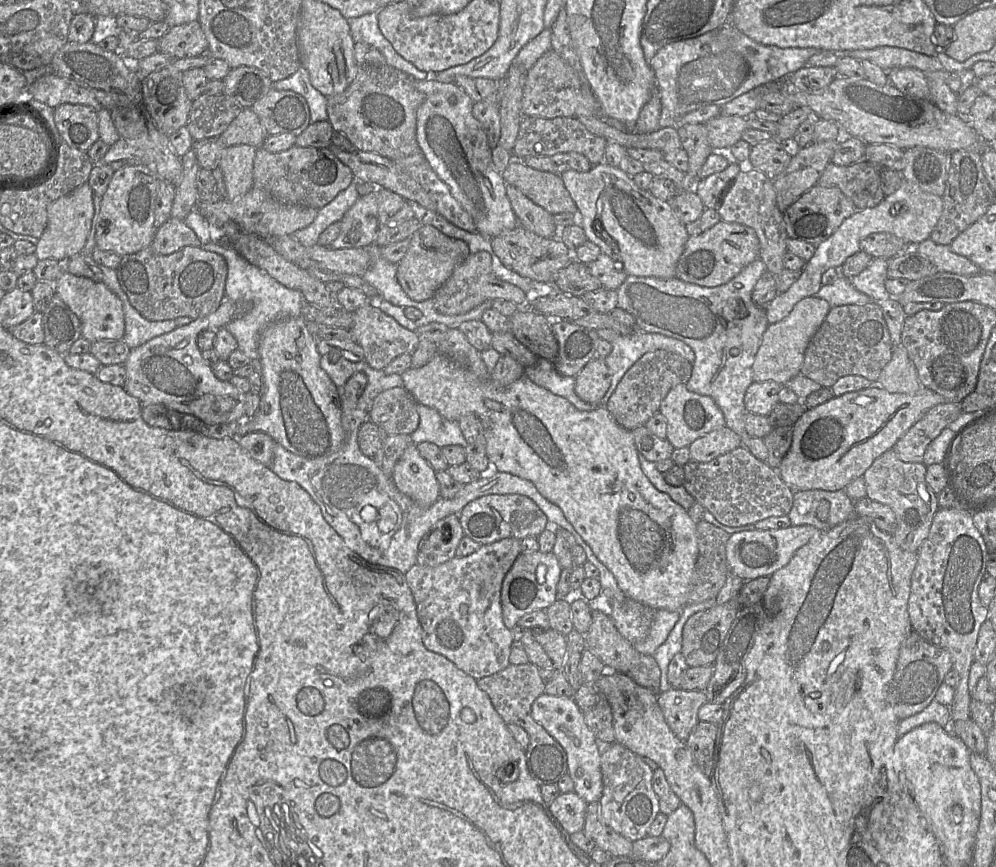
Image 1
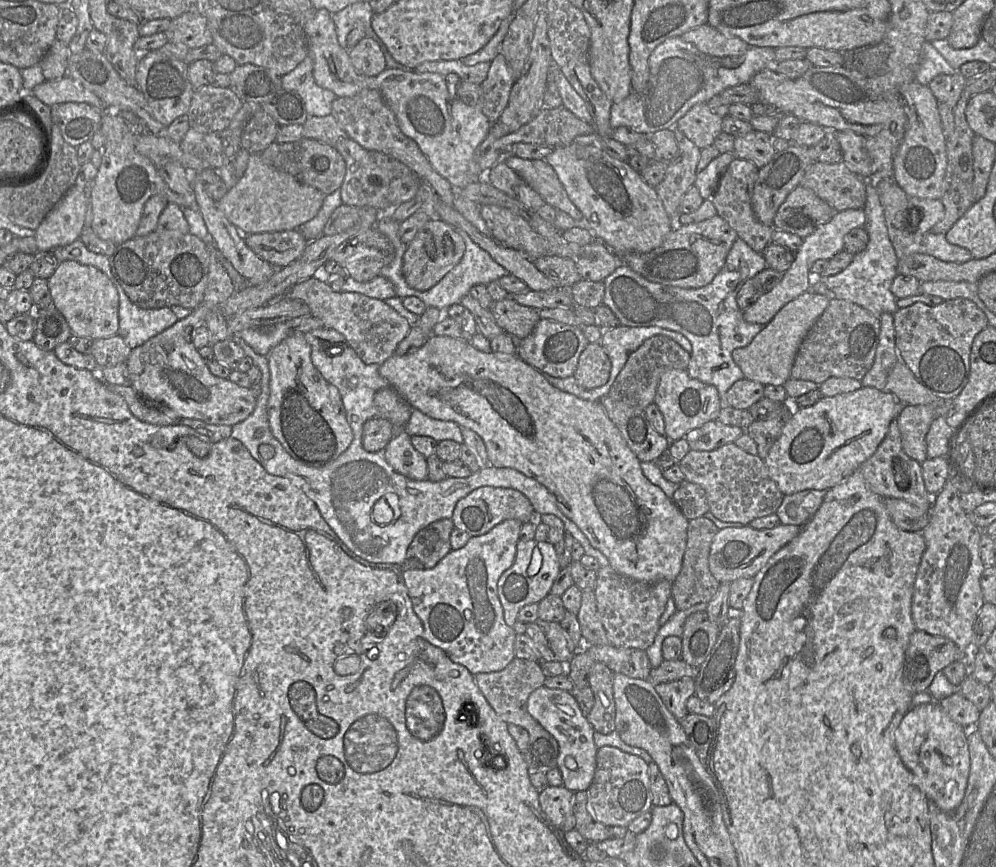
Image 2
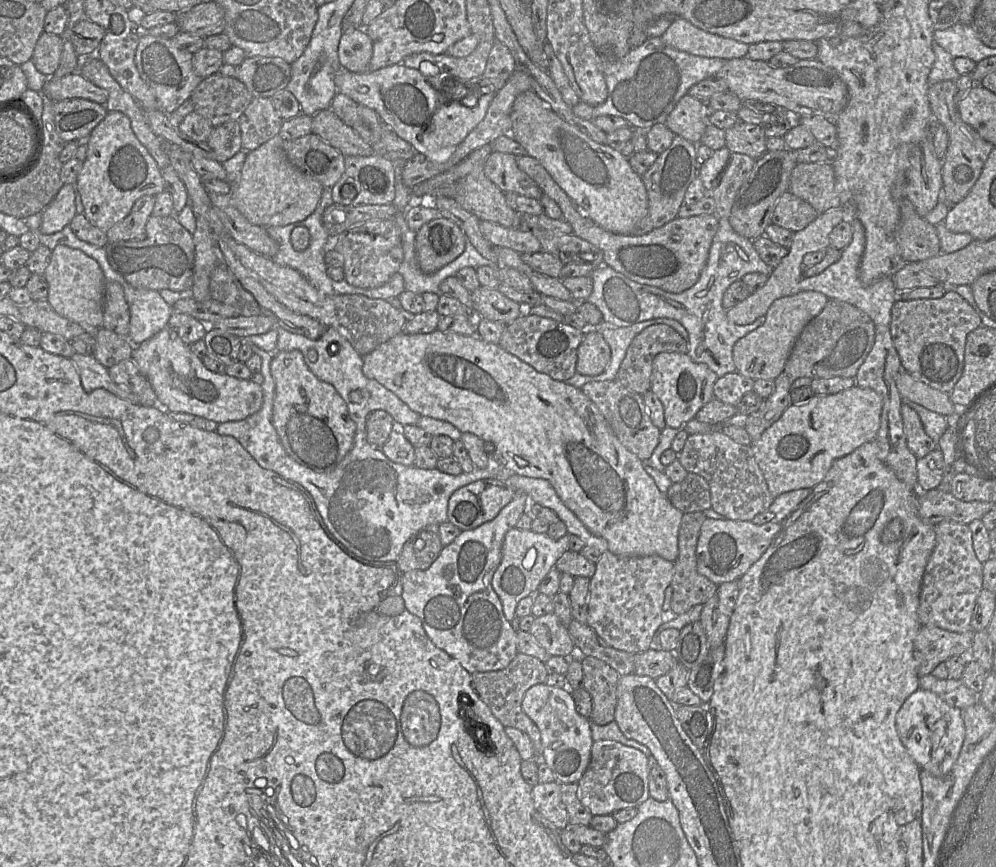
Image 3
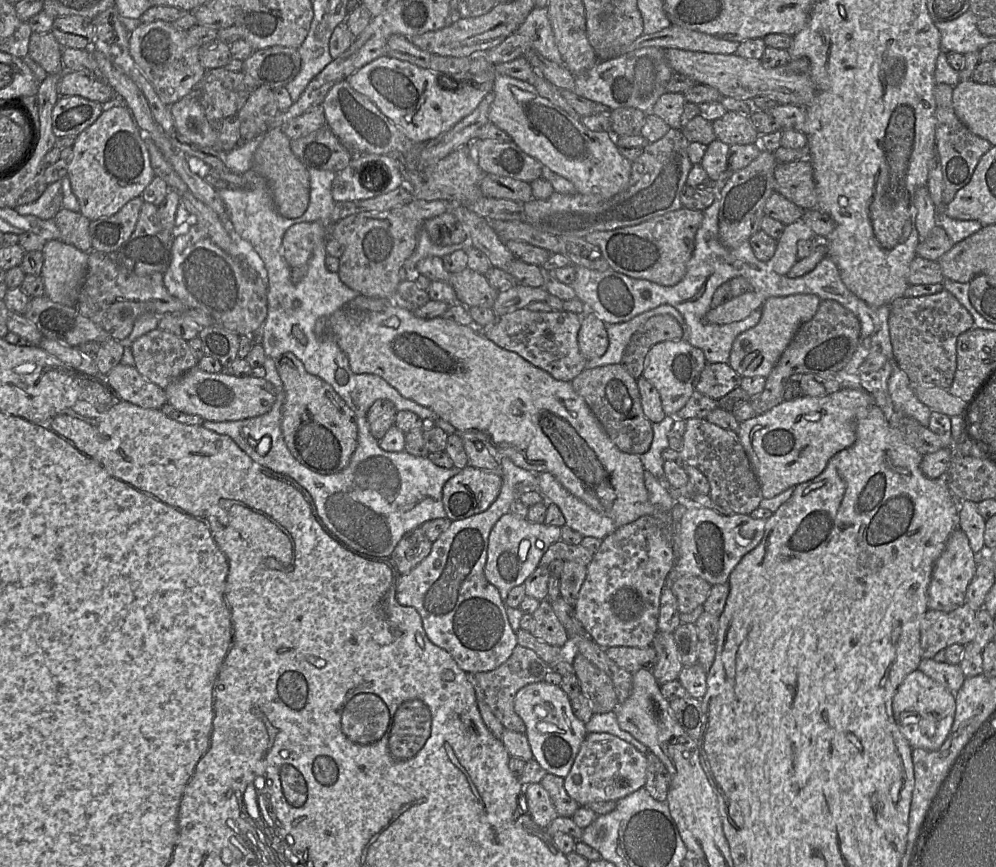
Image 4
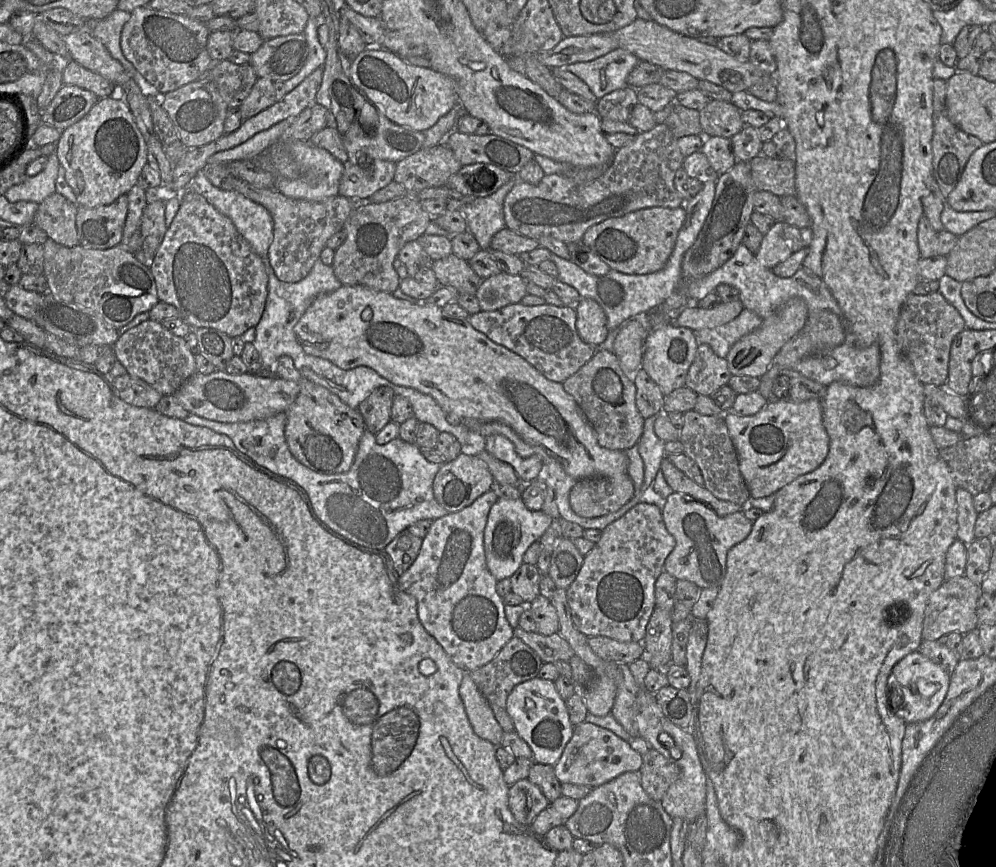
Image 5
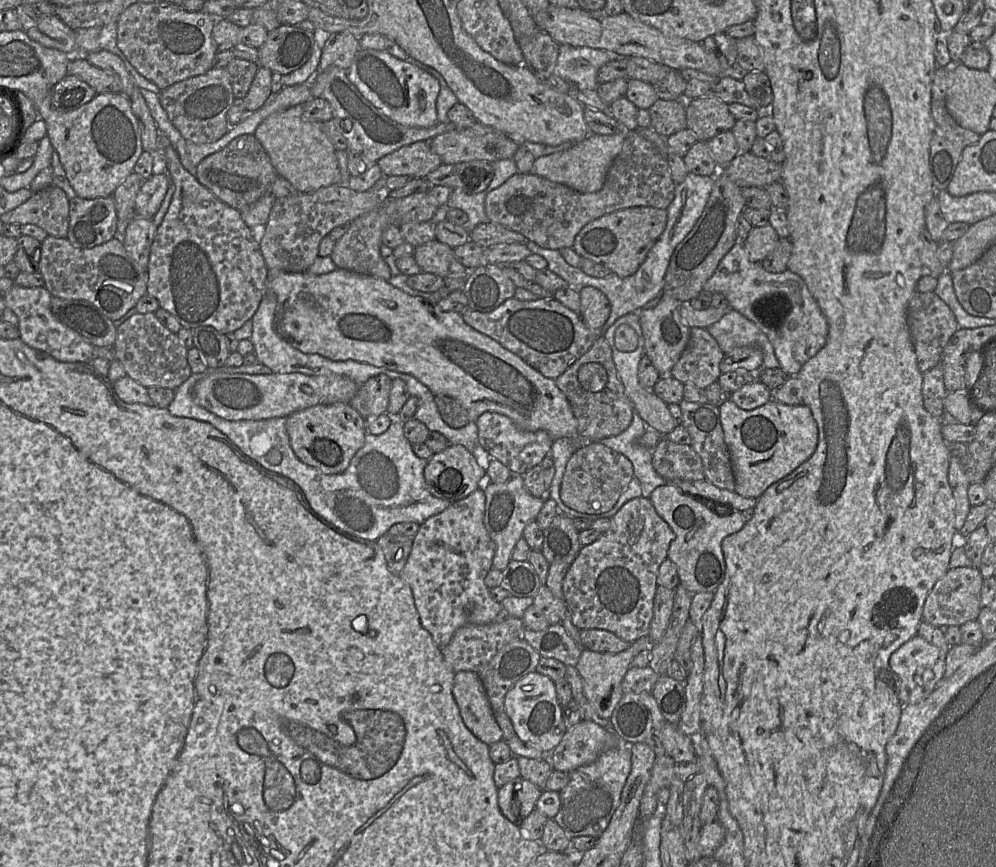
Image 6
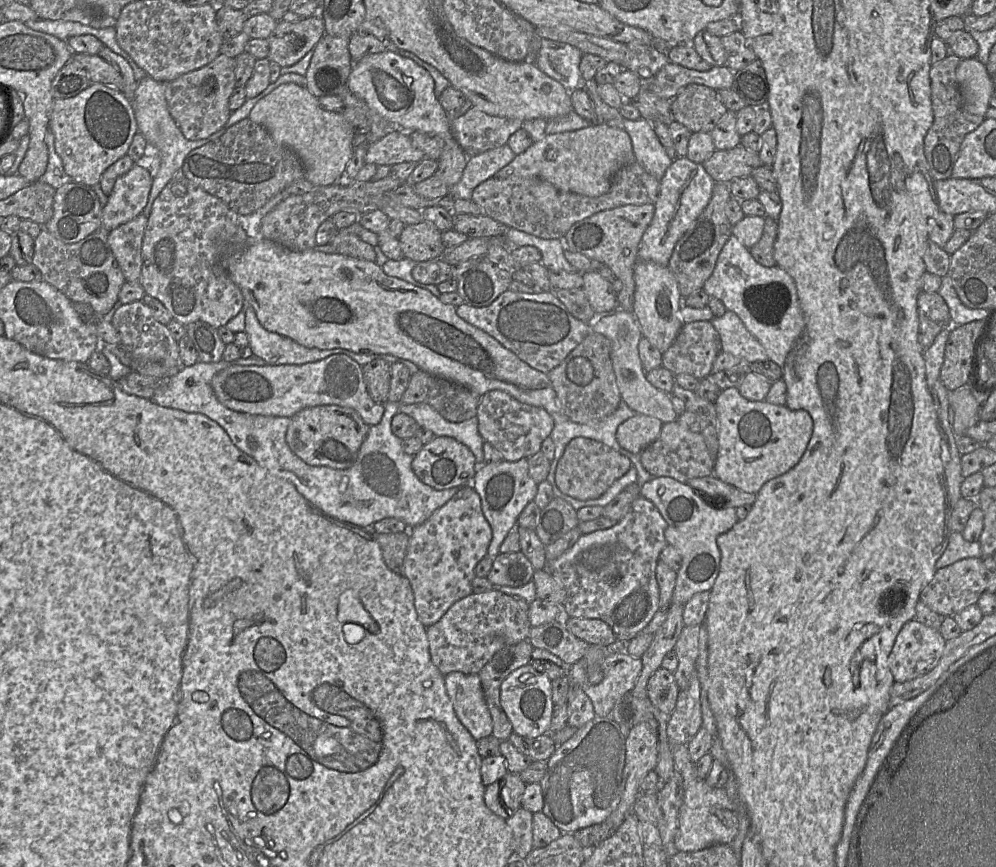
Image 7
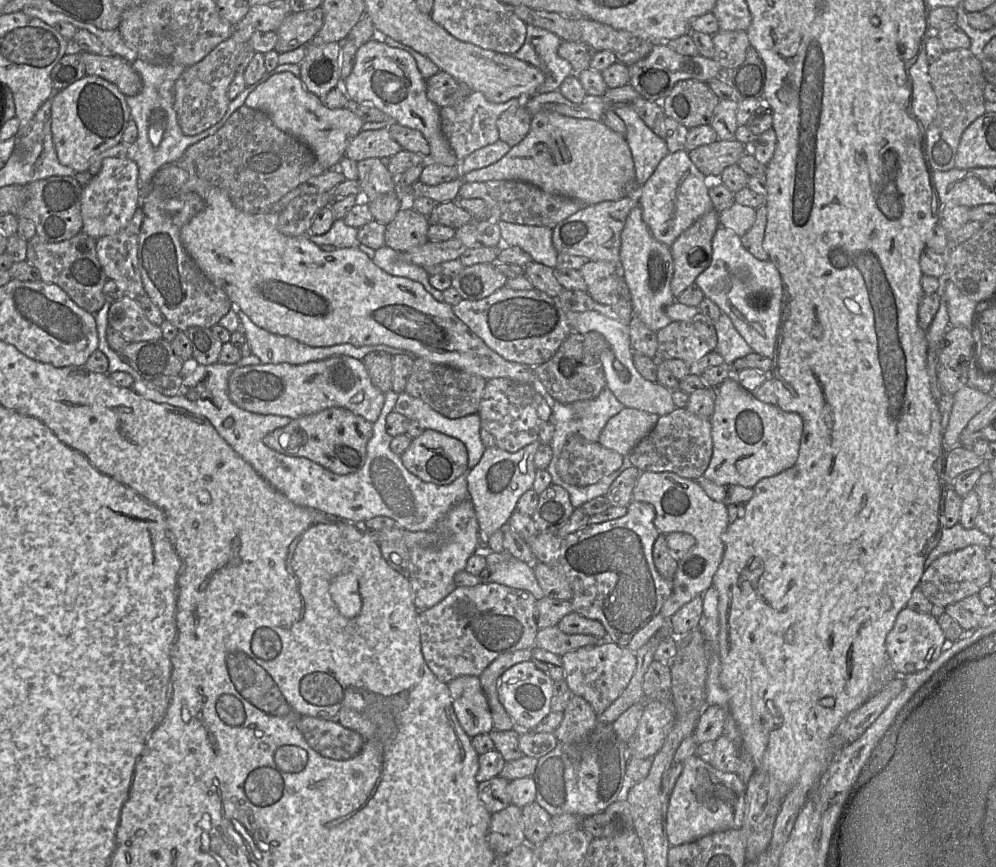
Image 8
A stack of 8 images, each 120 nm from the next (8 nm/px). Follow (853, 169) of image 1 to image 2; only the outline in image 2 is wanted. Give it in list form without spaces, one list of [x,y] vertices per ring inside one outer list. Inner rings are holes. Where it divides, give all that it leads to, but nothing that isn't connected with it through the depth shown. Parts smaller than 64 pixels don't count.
[[[814,162],[800,183],[836,211],[863,208],[866,202],[866,179],[849,169],[845,162]]]

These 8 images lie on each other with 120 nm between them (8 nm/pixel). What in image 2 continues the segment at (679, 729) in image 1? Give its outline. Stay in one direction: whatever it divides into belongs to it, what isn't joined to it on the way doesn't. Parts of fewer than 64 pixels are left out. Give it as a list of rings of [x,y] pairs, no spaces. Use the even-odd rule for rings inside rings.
[[[691,677],[659,683],[654,686],[666,708],[680,721],[688,714],[686,702],[695,693],[694,680]]]

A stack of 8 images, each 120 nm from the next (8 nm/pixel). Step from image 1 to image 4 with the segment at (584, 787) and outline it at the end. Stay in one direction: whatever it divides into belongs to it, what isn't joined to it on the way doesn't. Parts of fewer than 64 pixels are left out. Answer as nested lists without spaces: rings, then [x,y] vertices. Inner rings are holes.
[[[545,681],[527,684],[516,693],[514,710],[526,726],[534,759],[548,773],[565,778],[588,734],[585,723],[575,716],[568,695],[559,685]]]

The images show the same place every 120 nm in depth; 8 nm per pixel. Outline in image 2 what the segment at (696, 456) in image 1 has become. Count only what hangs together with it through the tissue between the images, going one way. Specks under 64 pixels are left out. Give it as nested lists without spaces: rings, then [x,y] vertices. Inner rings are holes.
[[[715,419],[690,430],[684,438],[690,450],[711,451],[733,443],[743,432],[744,430],[738,426],[725,425]]]

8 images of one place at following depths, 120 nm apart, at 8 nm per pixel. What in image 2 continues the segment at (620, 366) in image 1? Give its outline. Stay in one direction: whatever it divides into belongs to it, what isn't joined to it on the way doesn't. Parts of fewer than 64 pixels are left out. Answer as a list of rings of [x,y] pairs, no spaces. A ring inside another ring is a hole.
[[[618,325],[617,327],[603,329],[600,344],[611,361],[611,370],[607,383],[601,386],[601,388],[611,387],[624,367],[629,355],[641,346],[644,341],[657,335],[672,339],[689,354],[691,353],[692,346],[685,336],[665,328]]]

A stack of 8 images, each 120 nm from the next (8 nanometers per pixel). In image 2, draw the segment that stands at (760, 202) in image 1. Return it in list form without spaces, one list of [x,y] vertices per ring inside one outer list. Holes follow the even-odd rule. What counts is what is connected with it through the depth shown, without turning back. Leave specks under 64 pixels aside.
[[[736,157],[728,166],[722,181],[720,181],[712,202],[717,215],[723,218],[734,229],[738,237],[744,240],[754,251],[762,254],[763,250],[771,244],[774,225],[762,224],[756,217],[752,208],[752,195],[758,176],[758,167],[751,161]]]

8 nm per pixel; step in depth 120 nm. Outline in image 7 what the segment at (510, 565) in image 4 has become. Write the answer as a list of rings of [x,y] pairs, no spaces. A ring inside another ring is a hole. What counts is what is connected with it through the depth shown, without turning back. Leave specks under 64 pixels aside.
[[[521,458],[516,462],[501,460],[481,464],[473,477],[473,488],[480,496],[483,515],[492,530],[486,556],[494,560],[500,554],[500,545],[509,531],[518,525],[522,510],[534,500],[538,484],[529,476],[528,458]]]

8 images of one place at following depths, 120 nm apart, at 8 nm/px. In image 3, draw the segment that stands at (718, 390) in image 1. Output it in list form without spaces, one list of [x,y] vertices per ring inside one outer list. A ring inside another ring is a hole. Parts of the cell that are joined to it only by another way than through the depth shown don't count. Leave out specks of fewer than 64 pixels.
[[[719,218],[719,228],[714,236],[707,263],[702,270],[698,281],[689,289],[681,293],[672,293],[660,288],[634,282],[615,271],[609,266],[603,265],[593,271],[591,279],[593,290],[587,301],[594,304],[602,313],[603,324],[608,327],[628,327],[633,324],[651,320],[654,318],[670,318],[680,322],[688,332],[688,355],[696,363],[706,364],[718,377],[727,373],[736,372],[733,361],[733,347],[735,343],[755,330],[765,322],[765,316],[757,318],[747,325],[737,325],[728,320],[726,310],[722,306],[722,299],[727,288],[735,281],[739,281],[749,273],[758,272],[771,274],[773,269],[759,256],[753,242],[753,261],[748,261],[747,252],[750,253],[749,239],[737,234],[728,219]],[[748,247],[748,248],[746,248]],[[728,264],[728,277],[716,278],[719,267]],[[734,266],[742,266],[743,273],[737,275]],[[747,270],[749,272],[744,272]]]

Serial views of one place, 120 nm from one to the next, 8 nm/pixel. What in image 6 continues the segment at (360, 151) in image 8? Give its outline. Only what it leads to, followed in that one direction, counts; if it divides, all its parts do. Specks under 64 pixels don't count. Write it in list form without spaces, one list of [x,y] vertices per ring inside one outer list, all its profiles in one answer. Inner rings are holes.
[[[419,141],[380,158],[377,165],[384,176],[408,176],[423,179],[442,164],[428,142]]]

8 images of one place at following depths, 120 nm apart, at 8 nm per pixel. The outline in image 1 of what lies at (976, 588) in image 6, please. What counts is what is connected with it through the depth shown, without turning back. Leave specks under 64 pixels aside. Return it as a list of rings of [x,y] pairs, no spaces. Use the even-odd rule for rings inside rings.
[[[913,630],[900,645],[895,673],[887,688],[887,701],[898,720],[925,709],[934,700],[939,686],[952,667],[953,661],[947,650],[930,644]]]

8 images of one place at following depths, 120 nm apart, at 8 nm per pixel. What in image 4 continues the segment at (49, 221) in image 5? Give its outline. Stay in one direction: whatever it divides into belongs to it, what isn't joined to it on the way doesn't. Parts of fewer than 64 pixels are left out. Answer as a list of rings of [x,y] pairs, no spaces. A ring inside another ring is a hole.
[[[61,208],[53,219],[60,232],[60,240],[87,253],[93,250],[89,233],[90,220],[81,212]]]

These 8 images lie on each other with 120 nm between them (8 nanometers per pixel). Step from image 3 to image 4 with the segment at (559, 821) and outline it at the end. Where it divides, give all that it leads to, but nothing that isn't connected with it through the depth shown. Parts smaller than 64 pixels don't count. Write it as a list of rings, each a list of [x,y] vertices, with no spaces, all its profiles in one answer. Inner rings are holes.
[[[530,783],[524,786],[528,813],[533,821],[545,829],[558,817],[558,813],[548,791],[540,783]]]

